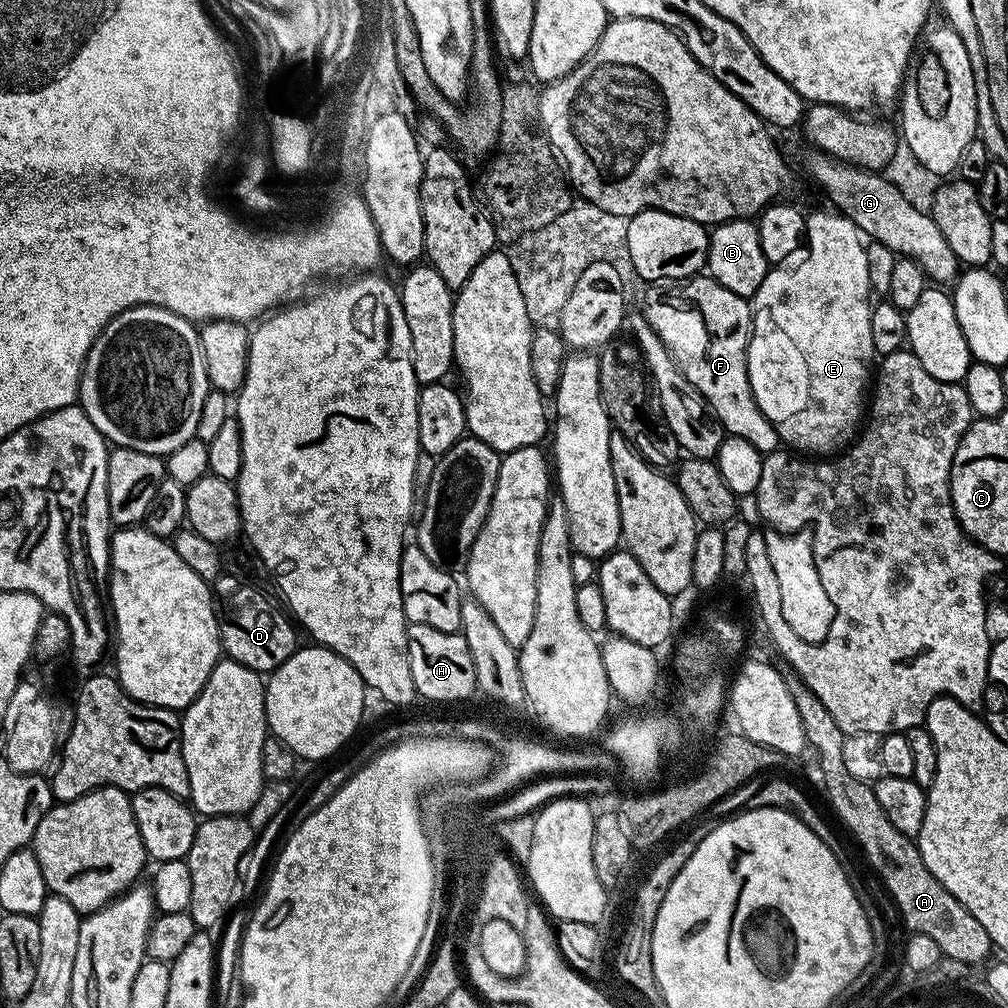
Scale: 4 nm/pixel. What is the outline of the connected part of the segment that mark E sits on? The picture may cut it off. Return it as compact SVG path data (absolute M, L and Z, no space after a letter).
M835 210L809 215L804 225L804 240L804 261L797 268L769 267L762 286L758 286L755 296L751 297L750 303L755 309L751 332L784 332L800 352L806 376L802 376L798 384L806 384L806 400L798 412L790 414L788 418L780 418L775 424L776 433L789 449L824 458L851 445L866 416L866 401L870 396L870 369L874 364L870 334L874 293L870 270L866 270L866 244L860 229L854 226L854 222L850 222L850 218L841 216Z

